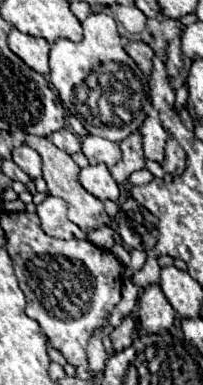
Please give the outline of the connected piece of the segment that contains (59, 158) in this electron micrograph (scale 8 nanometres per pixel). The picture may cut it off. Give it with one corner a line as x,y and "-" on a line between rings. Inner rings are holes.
26,135
24,143
28,147
32,147
34,151
38,151
38,155
42,157
42,177
48,185
48,193
50,195
56,195
60,199
64,199
68,203
68,219
72,223
76,223
82,231
86,229
92,229
94,225
102,225
102,221
110,221
110,217
106,215
104,211
104,205
100,199
96,199
94,195
90,195
78,181
78,173
80,173
80,167
72,161
72,157
58,149
50,139
46,137
38,137
38,135

